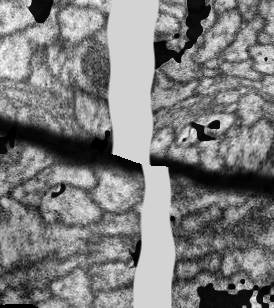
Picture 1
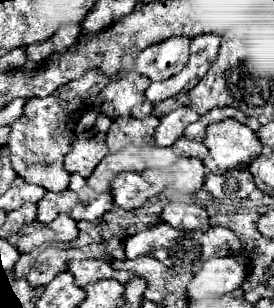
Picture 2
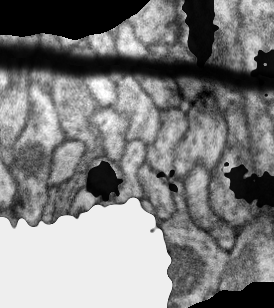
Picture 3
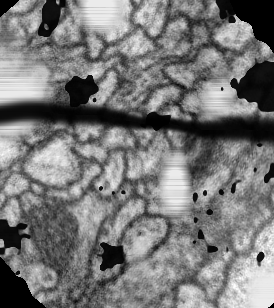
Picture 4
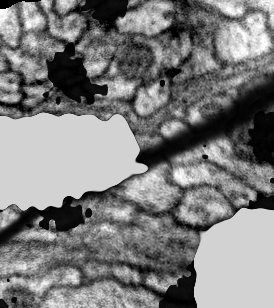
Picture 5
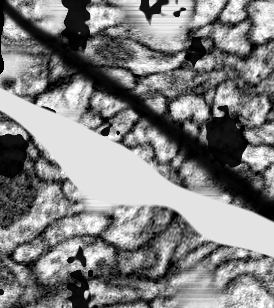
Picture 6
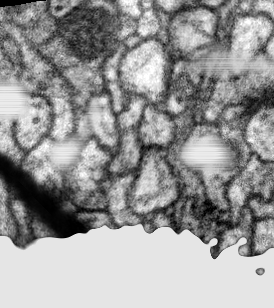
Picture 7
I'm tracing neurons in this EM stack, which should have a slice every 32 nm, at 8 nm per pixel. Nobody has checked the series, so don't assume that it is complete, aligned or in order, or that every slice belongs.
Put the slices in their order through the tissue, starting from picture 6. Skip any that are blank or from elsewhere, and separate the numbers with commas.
6, 3, 1, 5, 2, 4, 7

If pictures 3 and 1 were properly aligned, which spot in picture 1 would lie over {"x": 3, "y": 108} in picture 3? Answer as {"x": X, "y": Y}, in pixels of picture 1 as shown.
{"x": 187, "y": 60}

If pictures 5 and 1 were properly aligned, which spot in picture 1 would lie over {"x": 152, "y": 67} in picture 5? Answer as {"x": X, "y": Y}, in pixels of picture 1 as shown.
{"x": 85, "y": 78}

